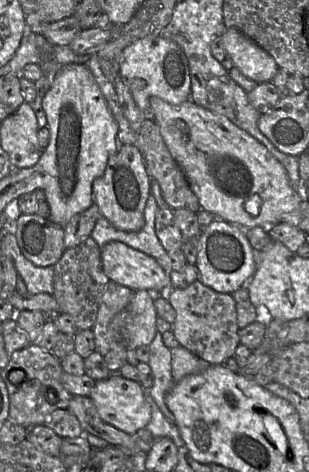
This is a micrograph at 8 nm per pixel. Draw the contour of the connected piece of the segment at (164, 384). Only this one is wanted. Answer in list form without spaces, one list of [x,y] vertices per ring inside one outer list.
[[[157,331],[154,339],[149,344],[150,358],[148,365],[154,375],[154,384],[149,392],[163,415],[170,423],[175,423],[172,412],[166,405],[165,397],[175,383],[172,377],[172,352],[168,349],[162,338],[162,333]]]

